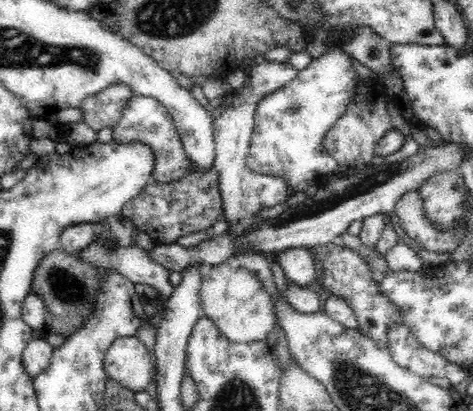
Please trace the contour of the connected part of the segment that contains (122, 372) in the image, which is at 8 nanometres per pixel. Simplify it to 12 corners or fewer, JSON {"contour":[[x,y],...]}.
{"contour":[[136,335],[115,340],[104,357],[108,380],[146,390],[156,366]]}

